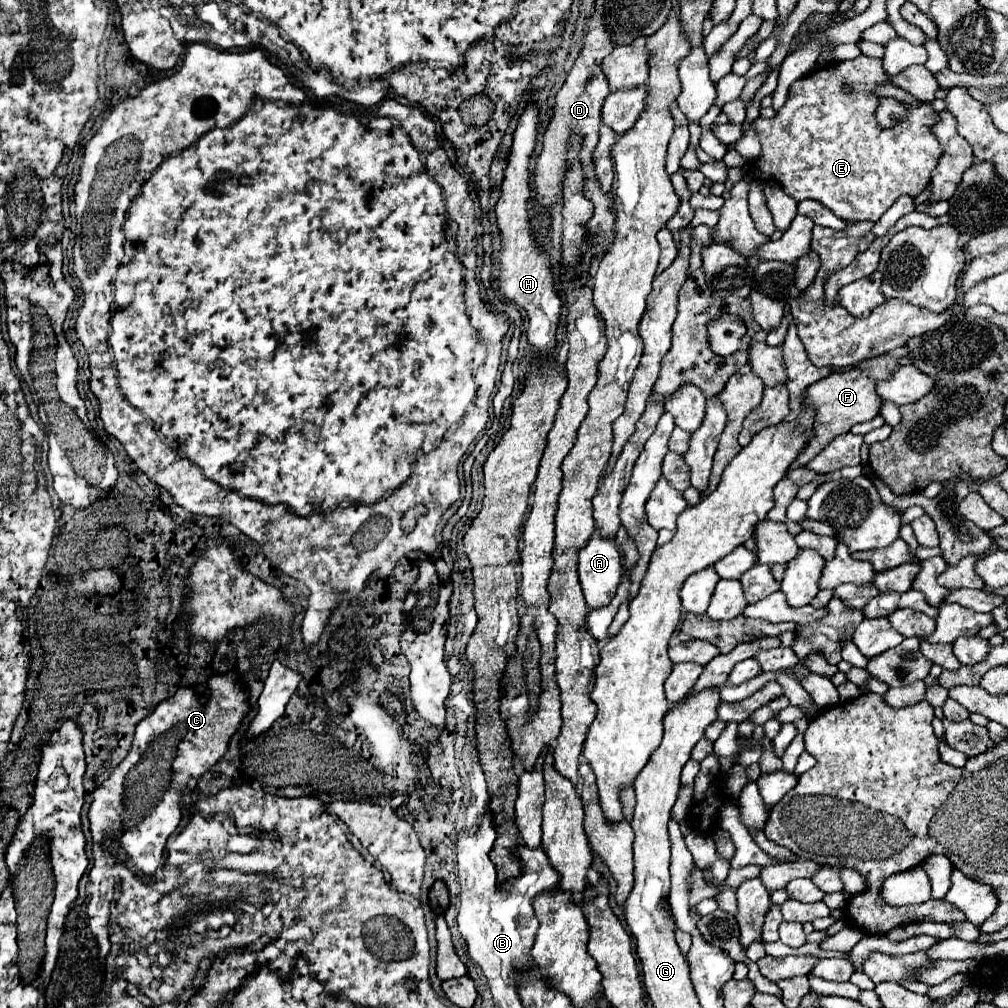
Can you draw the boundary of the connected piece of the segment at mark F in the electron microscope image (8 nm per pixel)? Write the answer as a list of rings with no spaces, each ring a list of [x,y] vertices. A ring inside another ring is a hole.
[[[879,354],[879,356],[869,358],[865,362],[869,364],[869,368],[853,366],[851,370],[845,370],[843,374],[833,372],[827,378],[815,382],[811,388],[807,388],[807,392],[805,392],[805,406],[817,408],[815,438],[807,444],[807,448],[791,464],[791,470],[807,466],[807,462],[811,462],[829,442],[833,442],[841,434],[847,434],[853,424],[869,422],[869,420],[873,420],[879,414],[883,400],[879,398],[879,394],[875,390],[875,384],[879,384],[881,380],[889,378],[901,366],[901,358],[891,358],[889,354]]]

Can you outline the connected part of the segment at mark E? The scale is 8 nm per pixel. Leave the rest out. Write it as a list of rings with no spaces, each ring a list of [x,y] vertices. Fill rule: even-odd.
[[[869,56],[837,62],[833,70],[815,70],[805,78],[799,78],[791,86],[787,102],[771,120],[755,120],[755,132],[759,134],[763,150],[761,156],[749,164],[749,176],[759,182],[777,180],[785,194],[797,202],[807,198],[817,200],[847,222],[877,222],[899,196],[909,194],[915,198],[931,182],[931,170],[943,154],[939,140],[931,132],[931,126],[939,120],[939,114],[931,104],[907,104],[905,122],[899,122],[893,128],[879,128],[875,118],[879,96],[875,90],[885,86],[887,80],[889,74],[883,70],[883,62]],[[845,80],[851,80],[851,94],[843,92]]]

